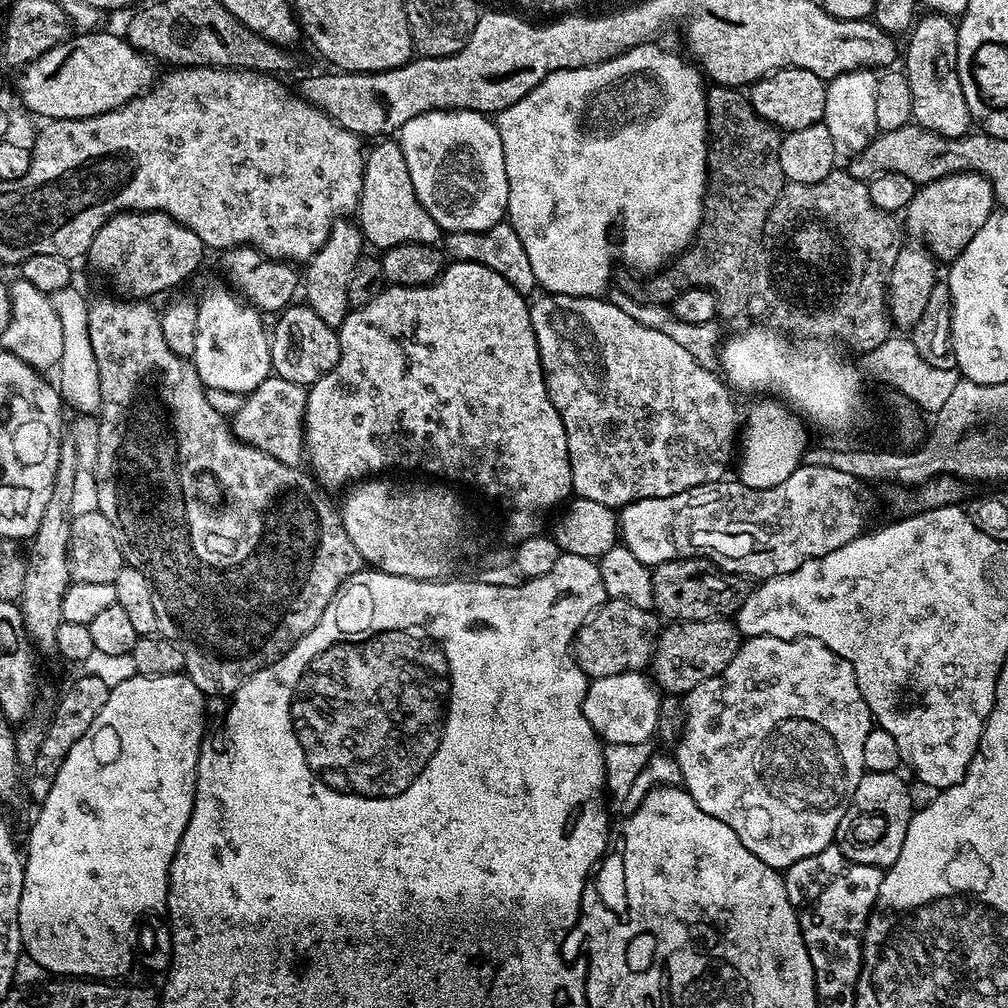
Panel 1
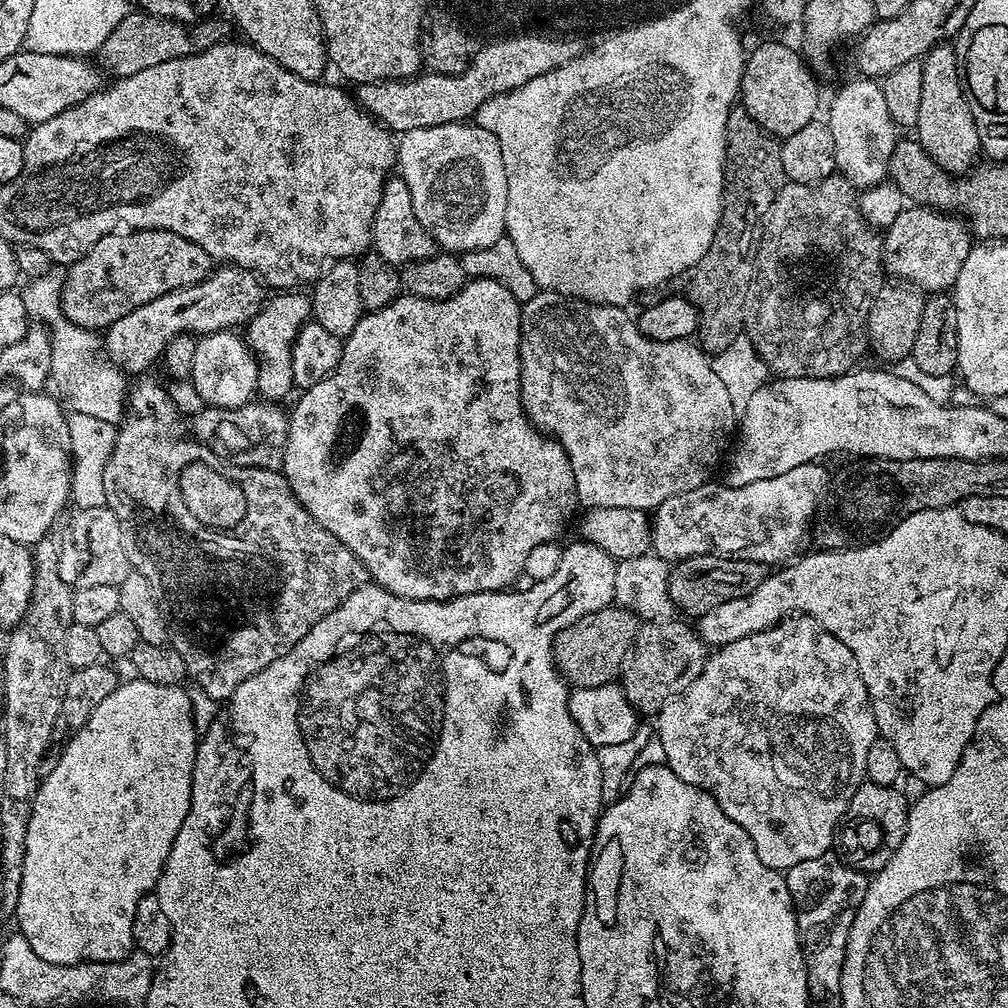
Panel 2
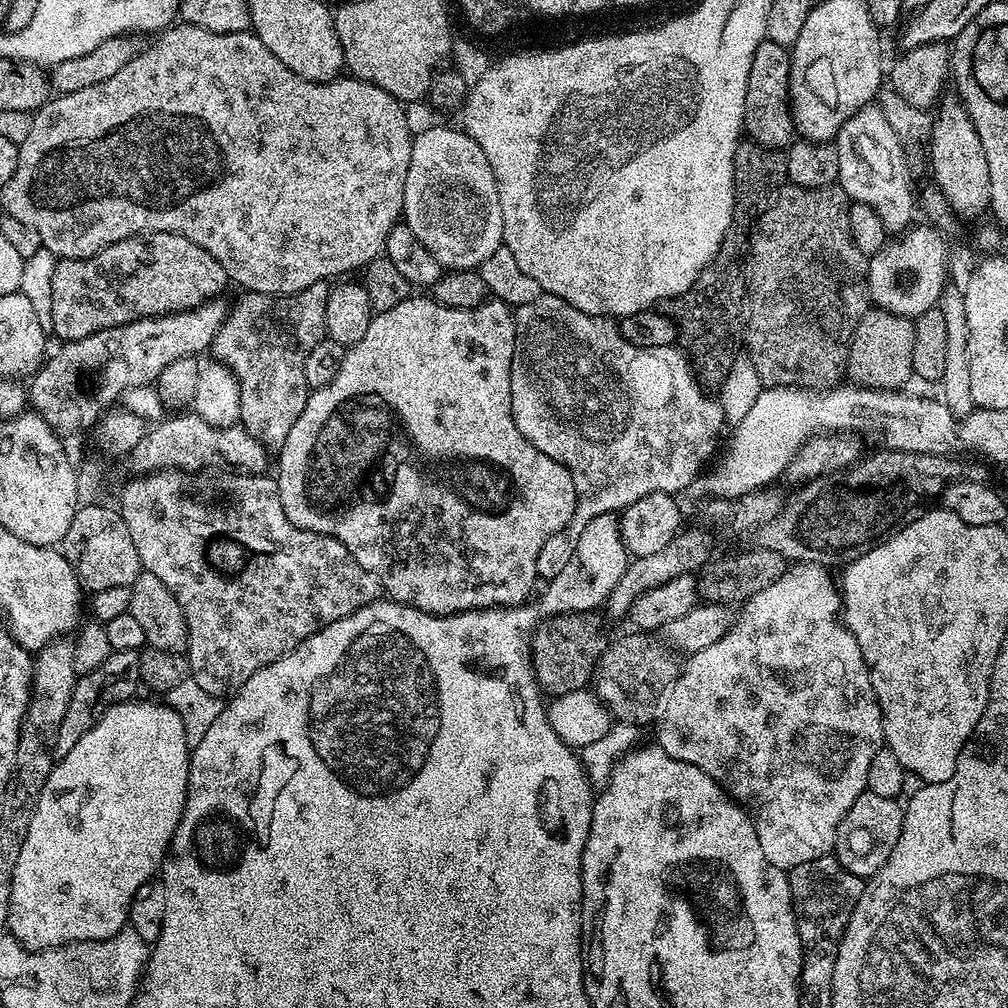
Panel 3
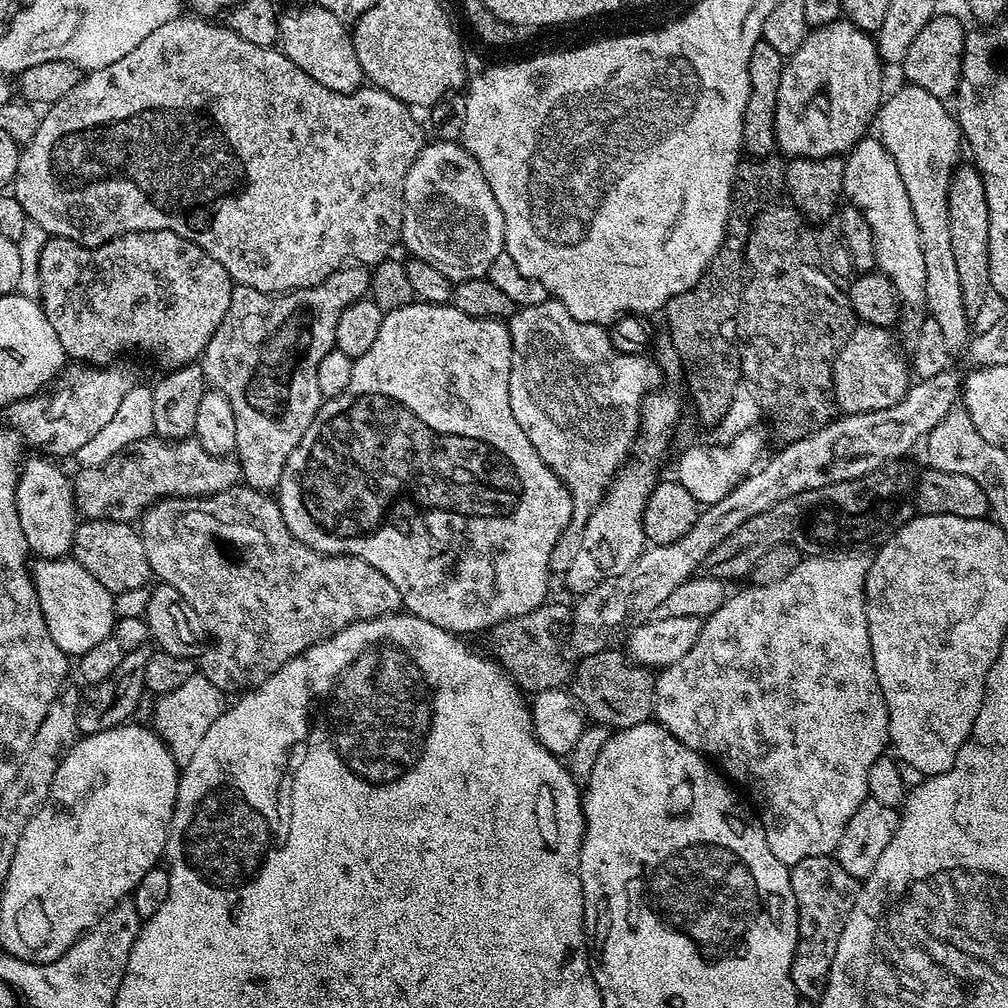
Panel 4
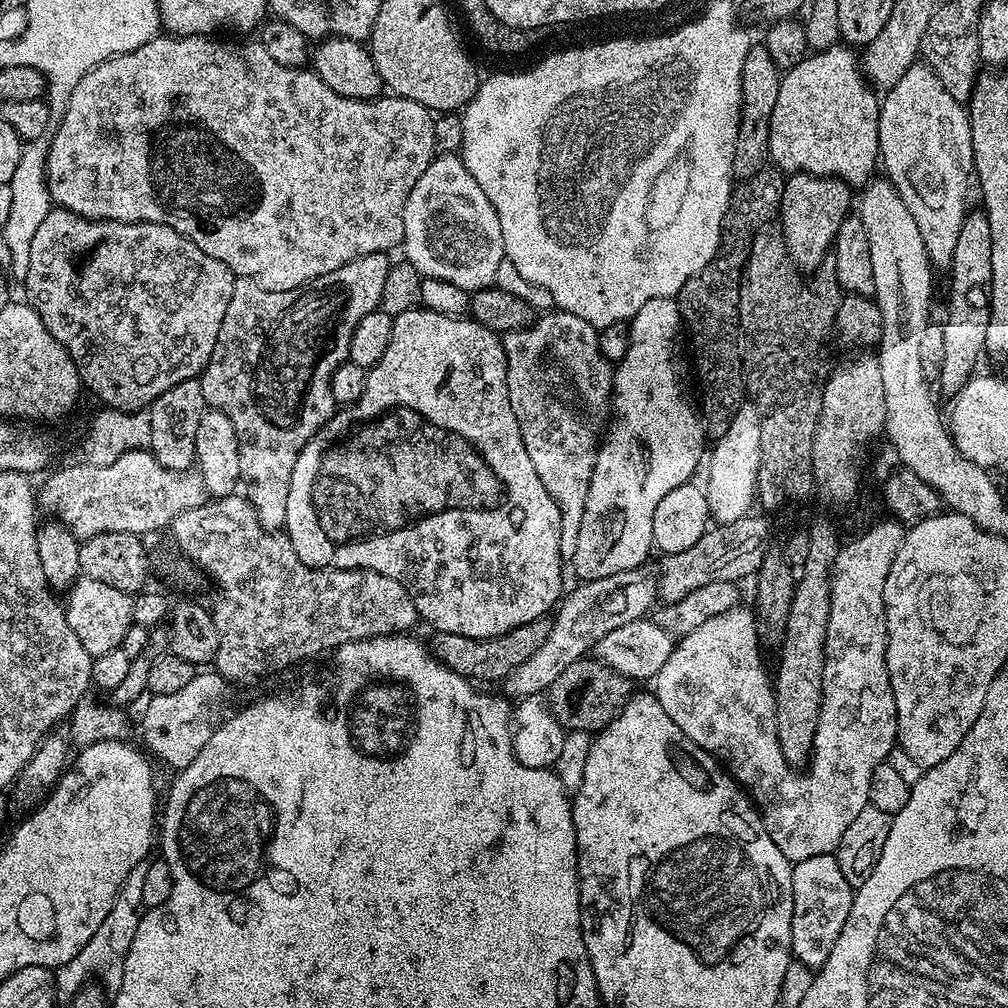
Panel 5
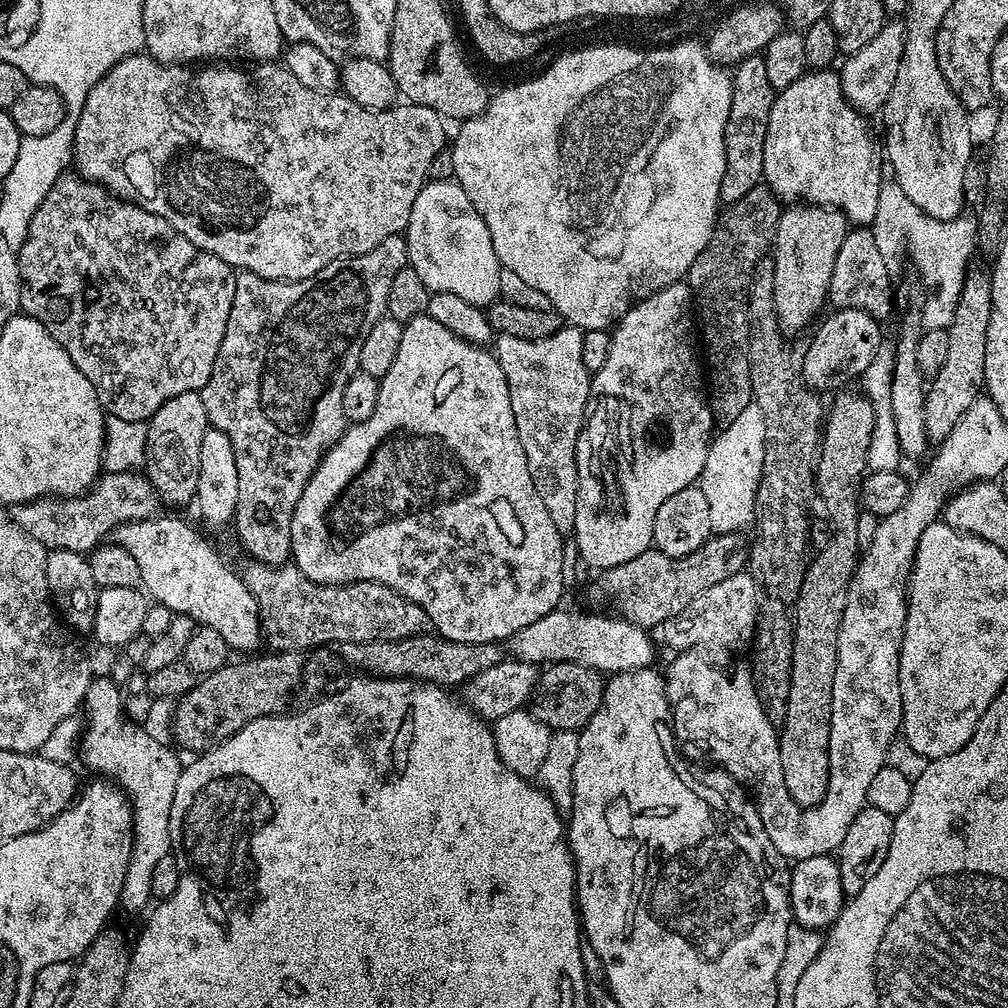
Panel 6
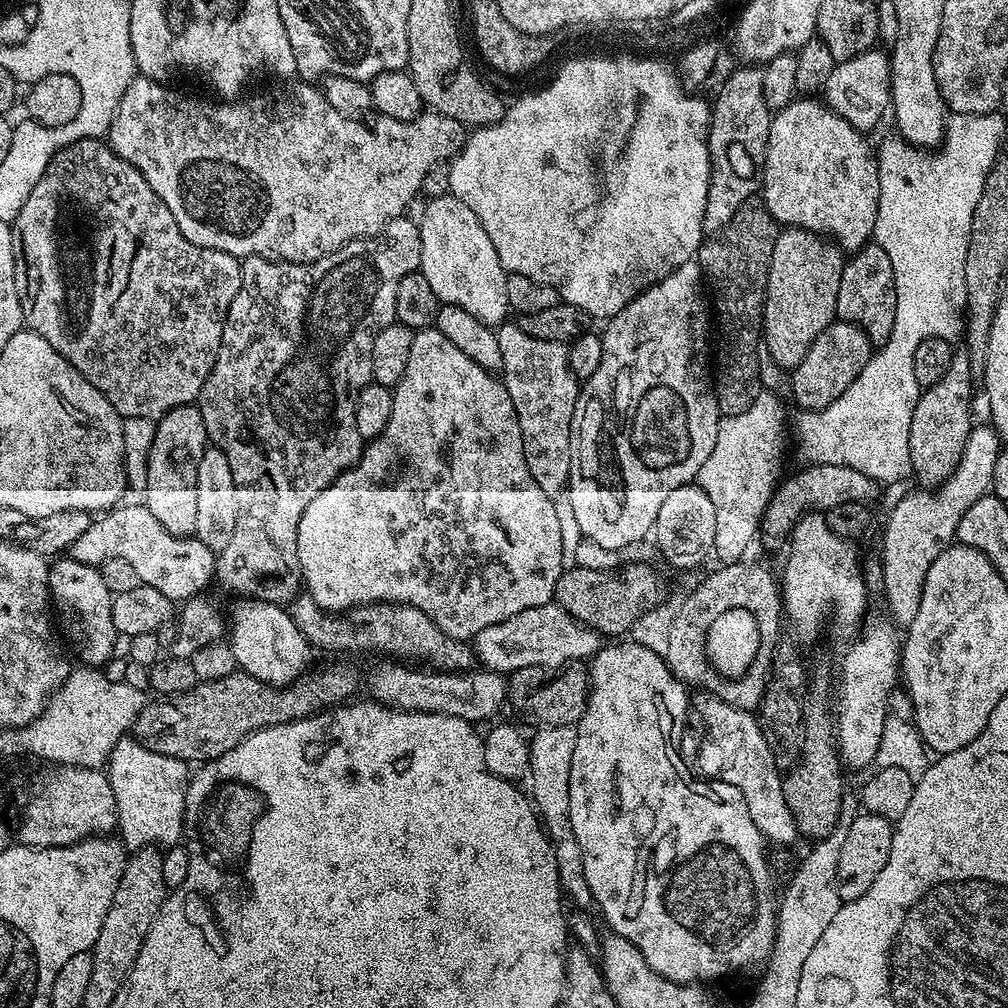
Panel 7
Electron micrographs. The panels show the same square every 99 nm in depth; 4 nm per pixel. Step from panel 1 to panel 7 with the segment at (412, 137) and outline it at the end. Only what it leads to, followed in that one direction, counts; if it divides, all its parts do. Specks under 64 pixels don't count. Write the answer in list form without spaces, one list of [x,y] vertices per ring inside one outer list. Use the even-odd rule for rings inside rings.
[[[454,195],[433,196],[427,201],[424,213],[418,216],[422,238],[422,258],[419,272],[430,282],[441,304],[462,306],[466,314],[474,314],[478,322],[499,326],[509,319],[510,309],[506,298],[509,273],[504,271],[490,242],[490,234],[482,230],[482,222]]]

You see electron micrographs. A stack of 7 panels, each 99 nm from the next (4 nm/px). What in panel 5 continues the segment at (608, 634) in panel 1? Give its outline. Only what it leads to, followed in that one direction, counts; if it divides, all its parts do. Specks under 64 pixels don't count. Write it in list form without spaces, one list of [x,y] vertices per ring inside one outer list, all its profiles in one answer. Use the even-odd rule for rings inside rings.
[[[545,618],[526,622],[526,626],[518,626],[494,638],[466,638],[462,634],[436,632],[433,640],[430,640],[430,651],[438,662],[442,662],[447,668],[454,670],[454,674],[464,676],[467,680],[500,682],[506,674],[510,674],[510,670],[514,670],[514,666],[522,666],[522,662],[526,662],[526,658],[530,658],[530,654],[534,654],[534,650],[538,650],[542,642],[546,642],[551,629],[552,620]]]

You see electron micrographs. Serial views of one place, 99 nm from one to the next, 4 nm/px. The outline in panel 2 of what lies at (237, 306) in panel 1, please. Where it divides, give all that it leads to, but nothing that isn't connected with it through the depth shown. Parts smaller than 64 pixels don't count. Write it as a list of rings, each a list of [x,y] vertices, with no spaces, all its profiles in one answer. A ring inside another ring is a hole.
[[[232,330],[212,332],[197,339],[194,350],[194,366],[190,381],[205,405],[214,408],[237,408],[243,404],[253,403],[257,395],[258,366],[252,349],[248,347],[245,337]]]

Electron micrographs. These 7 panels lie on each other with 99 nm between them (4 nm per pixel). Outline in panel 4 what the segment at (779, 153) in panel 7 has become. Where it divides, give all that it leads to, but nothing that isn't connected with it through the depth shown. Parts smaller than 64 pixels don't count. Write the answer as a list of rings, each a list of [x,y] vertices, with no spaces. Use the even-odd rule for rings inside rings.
[[[839,18],[829,25],[811,29],[797,52],[787,57],[782,82],[778,82],[778,106],[774,118],[777,149],[788,158],[843,157],[851,152],[877,119],[882,103],[880,68],[882,61],[875,39],[848,20]]]

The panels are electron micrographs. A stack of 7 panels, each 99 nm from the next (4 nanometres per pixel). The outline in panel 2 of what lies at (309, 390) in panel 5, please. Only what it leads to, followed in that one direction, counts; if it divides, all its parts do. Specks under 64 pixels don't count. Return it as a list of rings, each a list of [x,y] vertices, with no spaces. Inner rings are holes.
[[[284,290],[273,298],[265,299],[263,306],[254,314],[254,318],[246,326],[246,343],[252,349],[258,366],[257,393],[268,402],[284,402],[294,392],[292,374],[290,372],[290,354],[292,343],[304,324],[309,323],[312,314],[312,301],[300,290]]]

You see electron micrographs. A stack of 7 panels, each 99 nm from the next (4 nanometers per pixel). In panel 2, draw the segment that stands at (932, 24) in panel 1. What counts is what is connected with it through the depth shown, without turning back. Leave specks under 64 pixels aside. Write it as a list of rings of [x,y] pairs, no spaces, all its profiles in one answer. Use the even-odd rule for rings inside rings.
[[[948,42],[936,44],[924,55],[922,63],[922,103],[918,106],[918,118],[914,125],[915,139],[944,171],[967,174],[977,163],[976,155],[979,157],[982,149],[978,126],[974,122],[974,114],[970,114],[964,84],[960,81],[956,49]]]

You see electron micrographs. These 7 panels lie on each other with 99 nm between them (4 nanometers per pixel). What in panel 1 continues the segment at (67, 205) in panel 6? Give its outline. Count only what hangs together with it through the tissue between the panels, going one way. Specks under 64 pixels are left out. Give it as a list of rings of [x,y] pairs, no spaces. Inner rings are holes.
[[[117,212],[111,216],[94,234],[86,253],[86,260],[89,260],[98,271],[104,276],[112,279],[112,284],[121,292],[119,295],[124,298],[152,298],[167,288],[176,288],[183,280],[188,280],[200,268],[204,260],[206,249],[202,238],[169,216],[166,212]]]

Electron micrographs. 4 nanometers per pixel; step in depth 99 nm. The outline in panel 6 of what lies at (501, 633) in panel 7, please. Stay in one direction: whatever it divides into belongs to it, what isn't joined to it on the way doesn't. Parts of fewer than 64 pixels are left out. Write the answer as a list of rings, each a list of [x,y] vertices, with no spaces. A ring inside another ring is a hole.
[[[557,610],[530,622],[507,641],[513,657],[527,664],[547,666],[553,662],[569,660],[582,666],[590,666],[601,674],[629,672],[649,667],[652,661],[652,640],[647,631],[628,620],[615,615],[587,616],[584,612],[564,612]]]

